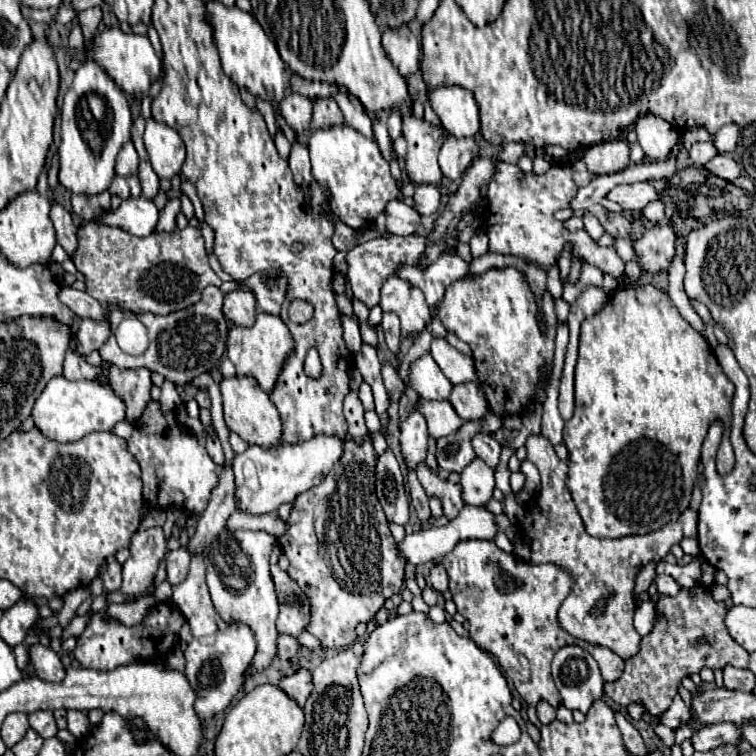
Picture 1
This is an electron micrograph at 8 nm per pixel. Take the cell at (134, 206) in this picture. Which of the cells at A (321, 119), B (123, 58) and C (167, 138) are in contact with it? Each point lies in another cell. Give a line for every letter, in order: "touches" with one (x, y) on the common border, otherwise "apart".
A: apart
B: apart
C: apart

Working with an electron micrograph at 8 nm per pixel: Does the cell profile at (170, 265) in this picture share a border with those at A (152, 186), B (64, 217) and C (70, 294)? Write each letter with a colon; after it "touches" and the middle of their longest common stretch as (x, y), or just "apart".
A: apart
B: touches (77, 240)
C: touches (94, 298)

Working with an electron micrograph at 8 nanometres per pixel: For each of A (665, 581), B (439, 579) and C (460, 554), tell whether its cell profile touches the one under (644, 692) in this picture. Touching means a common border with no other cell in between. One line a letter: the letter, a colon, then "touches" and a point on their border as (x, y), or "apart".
A: touches (670, 595)
B: apart
C: touches (620, 676)

